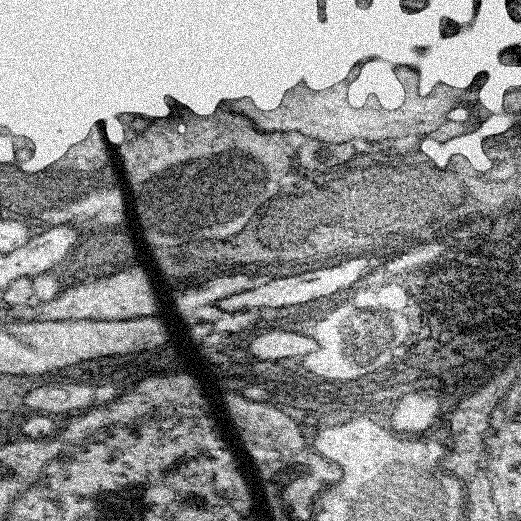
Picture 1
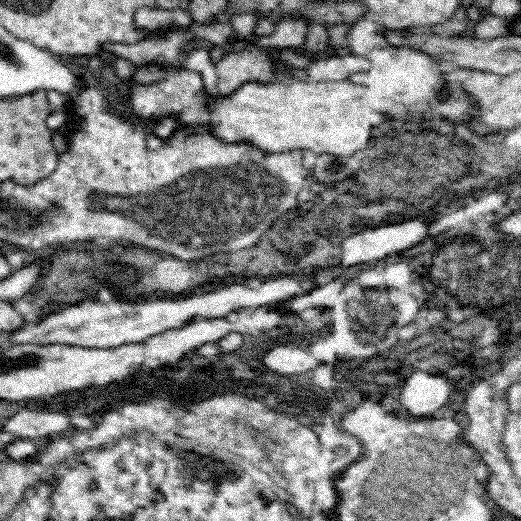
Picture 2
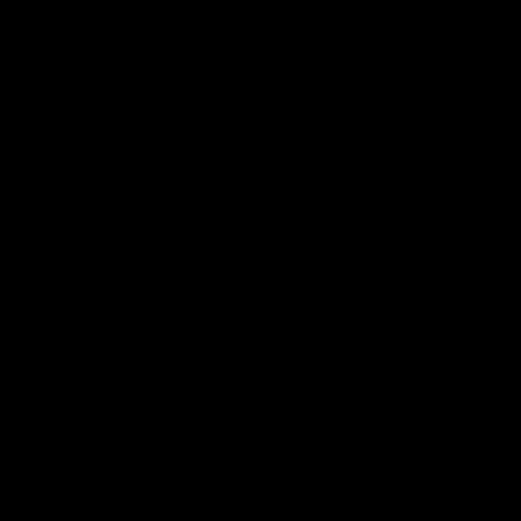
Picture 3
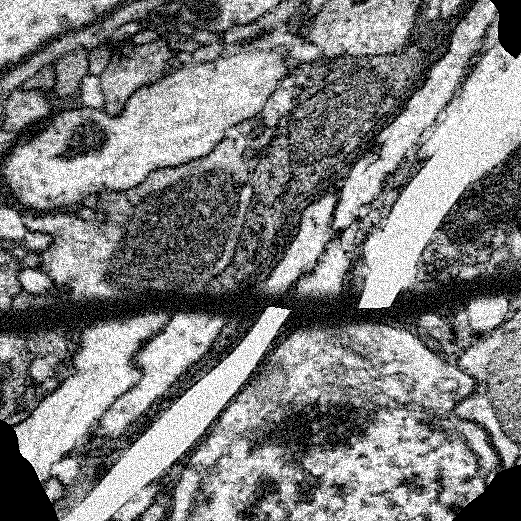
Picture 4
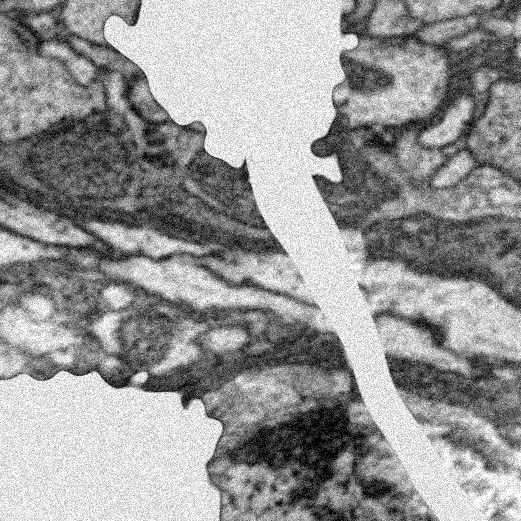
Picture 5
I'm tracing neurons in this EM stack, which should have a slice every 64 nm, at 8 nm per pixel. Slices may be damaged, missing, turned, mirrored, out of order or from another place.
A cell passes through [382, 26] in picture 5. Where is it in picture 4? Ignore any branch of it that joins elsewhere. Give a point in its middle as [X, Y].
[24, 108]

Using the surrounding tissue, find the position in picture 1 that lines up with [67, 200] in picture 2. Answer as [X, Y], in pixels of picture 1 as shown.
[87, 172]

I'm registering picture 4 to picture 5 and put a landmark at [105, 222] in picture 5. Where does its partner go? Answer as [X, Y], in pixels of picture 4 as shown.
[336, 171]

